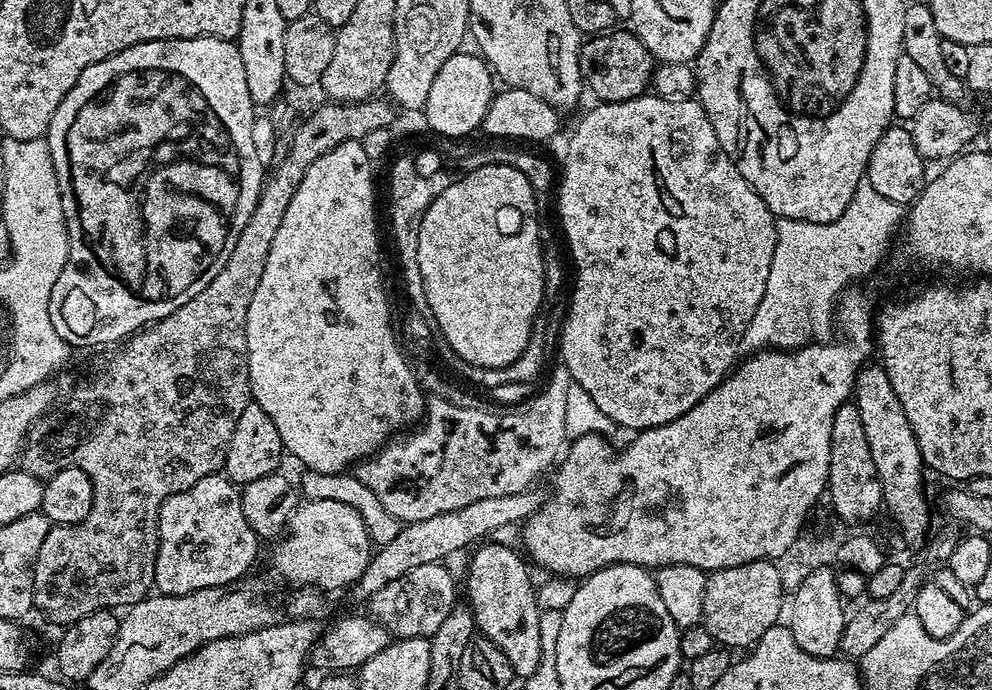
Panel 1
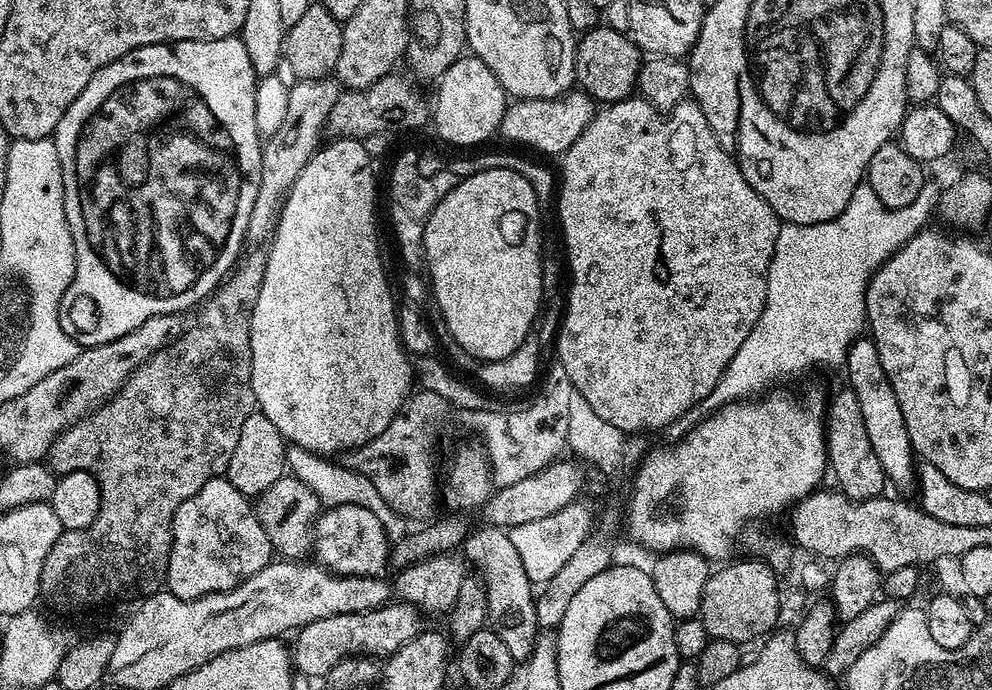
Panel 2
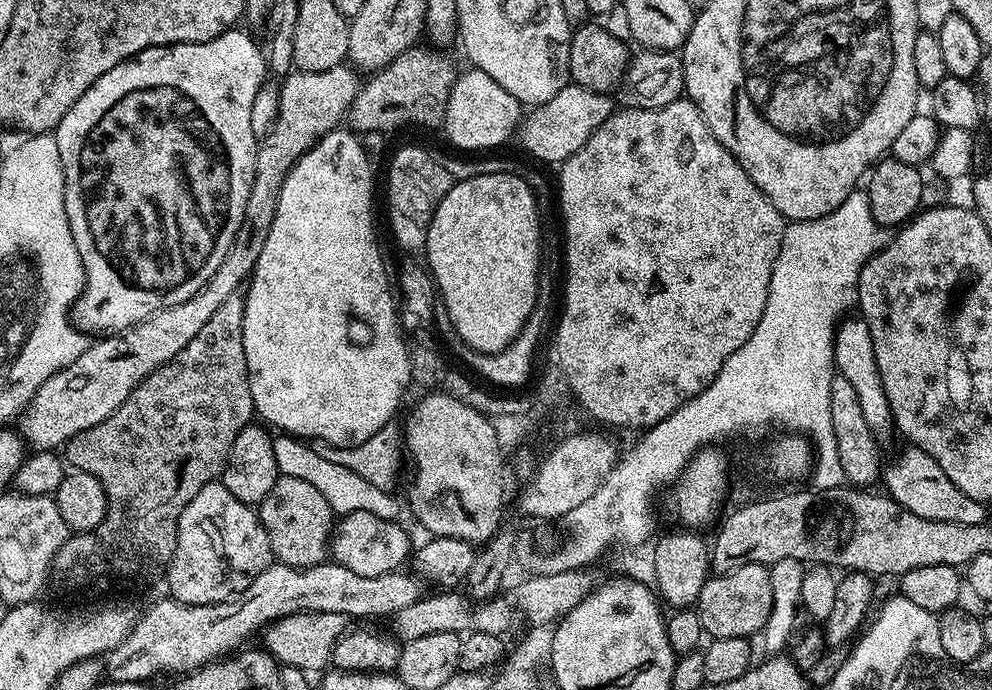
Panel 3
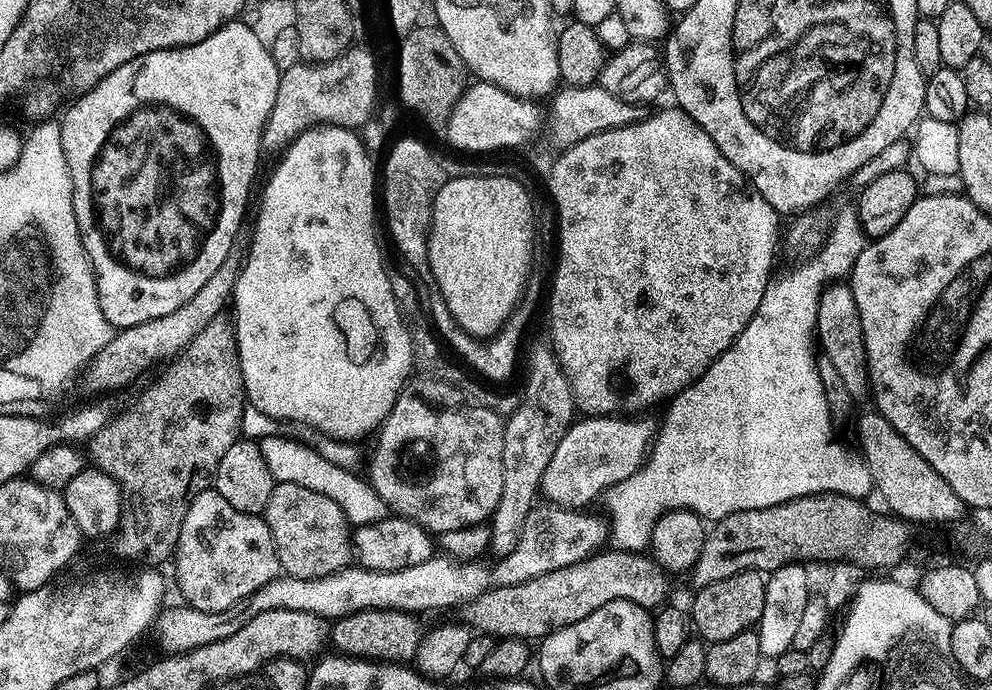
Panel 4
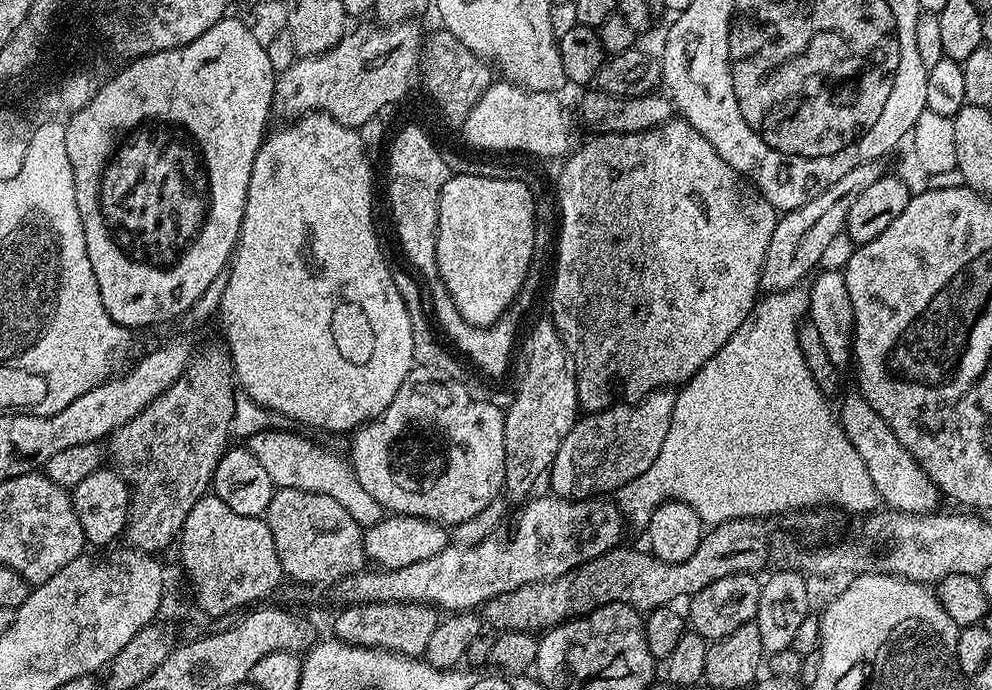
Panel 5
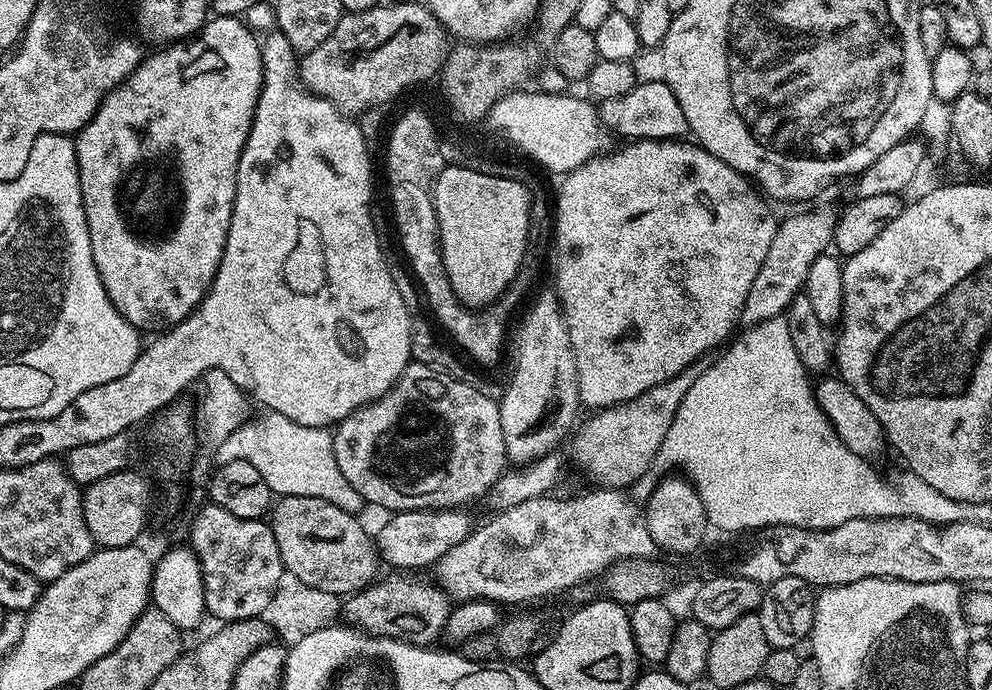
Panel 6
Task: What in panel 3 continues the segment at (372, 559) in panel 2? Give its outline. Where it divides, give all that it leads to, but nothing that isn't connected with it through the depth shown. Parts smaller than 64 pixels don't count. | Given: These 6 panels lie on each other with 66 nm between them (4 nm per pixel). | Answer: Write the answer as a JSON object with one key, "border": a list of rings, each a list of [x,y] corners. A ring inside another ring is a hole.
{"border":[[[355,512],[345,516],[335,525],[332,534],[331,559],[346,566],[346,570],[354,570],[354,574],[362,574],[362,578],[378,578],[378,574],[390,574],[403,569],[407,560],[409,563],[414,543],[402,525],[395,520],[378,518],[378,514]]]}

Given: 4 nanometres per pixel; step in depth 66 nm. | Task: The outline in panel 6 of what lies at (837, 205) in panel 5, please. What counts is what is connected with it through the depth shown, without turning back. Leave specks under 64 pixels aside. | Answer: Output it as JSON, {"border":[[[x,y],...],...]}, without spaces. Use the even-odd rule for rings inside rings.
{"border":[[[820,208],[813,213],[794,214],[777,225],[770,249],[766,252],[766,261],[758,270],[740,313],[739,321],[745,323],[745,327],[760,324],[787,311],[793,297],[801,293],[814,260],[829,249],[836,217],[835,211]]]}

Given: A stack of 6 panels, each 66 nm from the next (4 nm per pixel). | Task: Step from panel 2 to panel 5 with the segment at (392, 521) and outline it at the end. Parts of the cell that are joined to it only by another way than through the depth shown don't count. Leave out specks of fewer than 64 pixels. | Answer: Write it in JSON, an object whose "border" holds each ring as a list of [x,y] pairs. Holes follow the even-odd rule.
{"border":[[[256,432],[246,447],[262,462],[266,474],[270,474],[276,488],[297,488],[310,490],[314,494],[326,494],[334,502],[342,505],[342,510],[350,514],[361,526],[377,524],[382,519],[382,509],[374,497],[358,482],[351,463],[324,448],[319,448],[312,440],[299,436],[296,432]]]}

